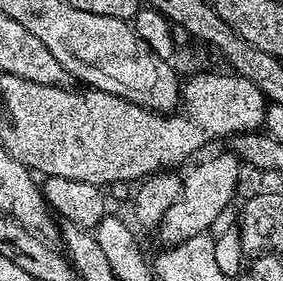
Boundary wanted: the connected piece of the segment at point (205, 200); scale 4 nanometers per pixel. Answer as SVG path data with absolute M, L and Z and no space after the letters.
M228 152L194 165L189 170L188 177L183 177L179 198L168 207L158 225L158 233L165 240L165 245L181 244L195 236L205 235L209 231L208 227L227 210L228 203L236 192L236 183L240 180L240 168L242 169L240 157Z

